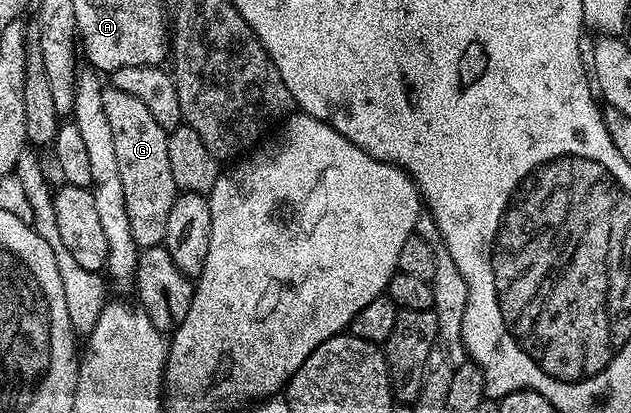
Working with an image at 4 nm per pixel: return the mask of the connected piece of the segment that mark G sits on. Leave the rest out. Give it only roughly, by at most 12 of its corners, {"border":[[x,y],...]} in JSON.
{"border":[[103,89],[138,248],[162,245],[179,193],[168,133]]}

